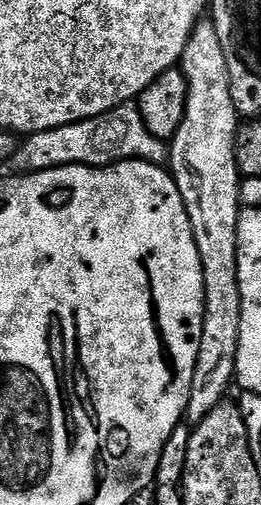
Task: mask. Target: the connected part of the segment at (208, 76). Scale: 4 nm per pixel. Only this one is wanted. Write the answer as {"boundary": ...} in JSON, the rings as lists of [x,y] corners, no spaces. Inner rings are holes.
{"boundary":[[[210,19],[200,20],[183,52],[181,68],[187,80],[187,106],[185,119],[177,127],[174,137],[169,142],[169,172],[181,191],[189,223],[201,255],[201,267],[205,275],[205,319],[201,347],[197,355],[197,367],[193,371],[193,387],[187,404],[186,420],[198,423],[213,411],[228,396],[227,388],[235,381],[235,356],[237,343],[241,335],[241,287],[238,283],[237,257],[237,219],[241,208],[241,174],[235,158],[236,134],[240,128],[237,120],[229,67],[225,63],[225,51],[221,39],[217,39],[215,22]]]}

